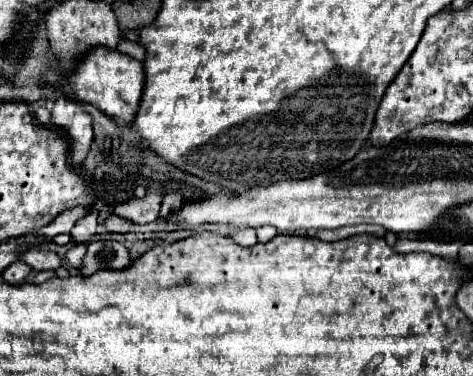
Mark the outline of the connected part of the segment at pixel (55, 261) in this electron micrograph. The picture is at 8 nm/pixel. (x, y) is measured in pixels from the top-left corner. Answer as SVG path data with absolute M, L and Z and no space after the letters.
M31 248L21 256L21 260L35 270L57 270L59 266L63 266L61 256L47 248Z

